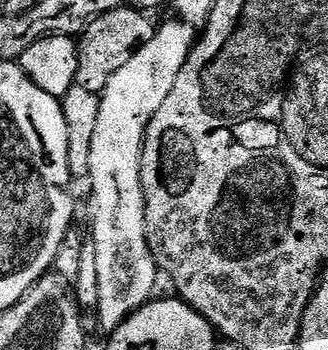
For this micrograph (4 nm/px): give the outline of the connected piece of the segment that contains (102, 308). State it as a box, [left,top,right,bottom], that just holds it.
[88,19,195,331]

